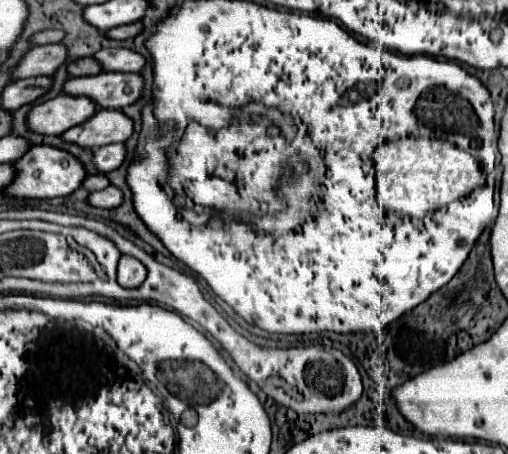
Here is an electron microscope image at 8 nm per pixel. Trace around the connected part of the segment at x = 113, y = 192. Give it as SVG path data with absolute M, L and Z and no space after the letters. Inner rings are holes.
M110 185L110 187L102 189L102 191L94 191L88 201L90 201L90 205L94 205L94 207L114 209L114 207L122 205L124 195L122 195L122 191L120 191L116 185Z

